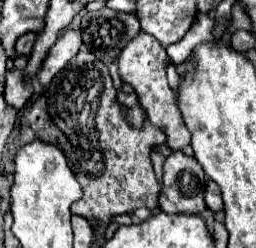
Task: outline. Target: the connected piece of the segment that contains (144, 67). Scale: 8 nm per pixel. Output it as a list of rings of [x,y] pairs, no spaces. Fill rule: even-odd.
[[[138,32],[124,48],[124,52],[120,52],[120,58],[116,58],[118,64],[118,72],[120,72],[120,80],[124,84],[130,84],[140,100],[140,104],[146,110],[148,122],[152,126],[156,126],[158,130],[164,132],[166,136],[166,144],[170,146],[170,150],[180,152],[184,146],[190,144],[190,132],[186,130],[178,106],[176,106],[176,94],[170,88],[168,80],[166,80],[166,64],[168,64],[168,56],[164,52],[164,48],[160,46],[160,42],[148,34],[148,32]]]

